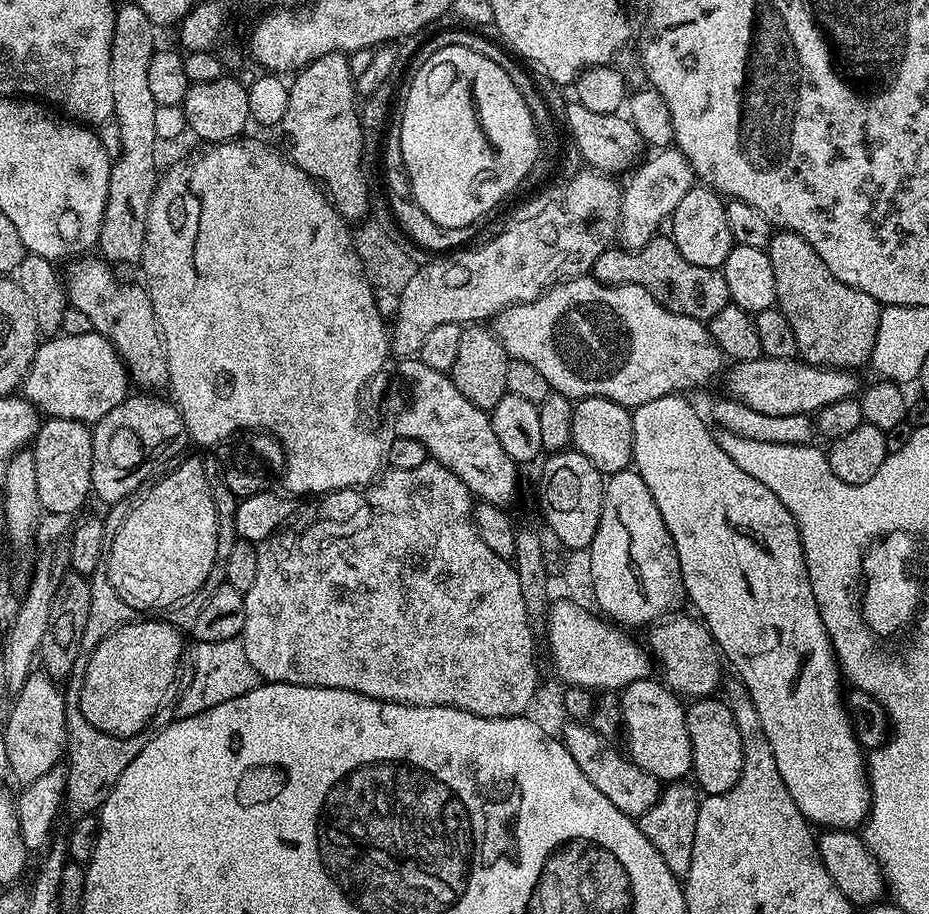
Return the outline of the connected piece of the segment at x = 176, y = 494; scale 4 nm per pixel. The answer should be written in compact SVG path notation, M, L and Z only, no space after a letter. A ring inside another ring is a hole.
M198 458L181 459L172 472L167 471L129 513L121 519L120 528L111 537L104 562L108 581L115 593L134 612L168 608L192 595L206 584L215 564L218 516L212 496L212 484Z

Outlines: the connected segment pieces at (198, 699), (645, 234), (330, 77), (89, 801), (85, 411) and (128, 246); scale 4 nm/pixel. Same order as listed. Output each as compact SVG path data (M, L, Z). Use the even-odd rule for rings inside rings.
M239 639L197 643L195 647L196 657L192 660L192 681L185 686L184 693L176 704L174 716L177 720L190 718L194 714L202 714L202 710L210 710L210 706L230 702L230 698L238 698L254 690L258 683L254 666L250 666L250 658L246 658L246 650Z
M674 146L668 149L661 149L652 154L648 161L645 159L632 173L628 184L625 183L621 191L620 199L620 230L618 233L619 243L629 251L636 251L657 235L658 225L664 216L672 214L678 203L682 202L689 190L695 187L695 172L680 151Z
M342 52L322 54L317 60L305 64L292 78L288 84L288 101L282 125L284 136L288 139L287 155L306 175L319 182L325 193L336 197L337 204L340 204L340 208L343 208L348 216L356 216L356 213L362 212L370 205L370 195L368 196L368 180L364 177L363 148L366 130L360 124L358 103L356 104L358 93L348 56Z
M69 679L64 692L66 706L66 726L68 727L68 746L66 749L66 767L68 770L68 790L66 793L66 812L72 818L79 818L95 813L106 802L114 782L122 778L122 770L138 758L142 746L150 736L142 731L136 736L111 736L86 722L80 705L80 680Z
M94 331L45 339L37 347L22 385L23 398L45 417L70 418L89 426L110 414L129 392L130 377L120 353L105 336Z
M134 2L121 3L114 18L114 38L110 50L110 90L114 93L114 122L120 131L120 154L112 160L106 210L100 227L98 252L109 265L141 263L146 238L146 218L158 179L154 150L158 137L155 128L157 108L150 94L150 58L158 51L157 25L142 14Z

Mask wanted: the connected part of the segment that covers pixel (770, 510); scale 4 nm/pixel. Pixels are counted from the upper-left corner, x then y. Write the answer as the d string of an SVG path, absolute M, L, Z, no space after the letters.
M683 395L663 396L654 402L646 402L632 412L632 464L646 482L650 494L654 494L654 502L662 514L662 522L666 522L666 530L670 530L670 538L674 538L674 546L678 550L678 566L682 570L682 582L687 603L693 604L700 613L699 619L708 625L708 632L714 638L716 647L720 649L723 659L736 667L735 675L746 686L754 707L758 710L758 718L762 722L762 730L766 730L766 738L770 741L770 750L774 750L774 762L778 762L778 774L782 774L782 782L786 782L786 790L790 790L790 798L802 810L802 814L813 825L821 824L821 829L846 828L856 830L868 818L868 805L872 802L872 794L868 790L868 769L866 767L866 752L856 739L856 729L848 717L845 697L840 696L842 673L836 663L836 651L832 648L832 639L822 622L822 614L816 605L814 590L810 586L810 574L806 566L806 558L800 541L800 531L786 506L767 486L762 486L758 478L750 478L746 470L741 470L730 459L730 454L718 446L713 429L704 425L702 417L696 413L696 408L690 401L684 400Z

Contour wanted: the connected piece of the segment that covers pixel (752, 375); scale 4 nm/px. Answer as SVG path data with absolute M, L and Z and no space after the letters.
M761 354L757 360L741 360L733 363L731 368L727 373L731 399L740 400L750 406L750 410L758 410L761 414L812 416L834 402L853 399L858 392L855 371L822 368L818 364L806 364L796 358L787 360Z

